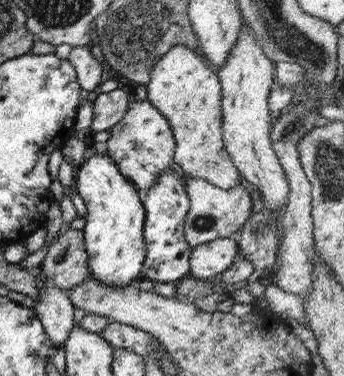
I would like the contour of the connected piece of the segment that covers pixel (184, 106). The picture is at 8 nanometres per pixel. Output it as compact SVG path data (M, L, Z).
M173 45L154 62L150 68L149 80L144 86L146 99L165 117L171 127L175 143L172 160L186 174L186 178L203 178L221 190L235 188L239 184L239 172L235 170L229 154L223 150L221 87L215 69L207 64L204 56L185 45Z

